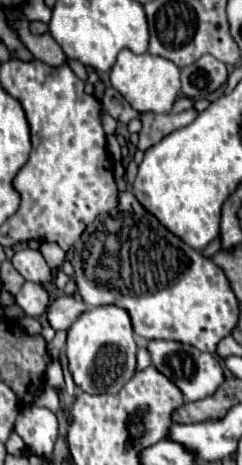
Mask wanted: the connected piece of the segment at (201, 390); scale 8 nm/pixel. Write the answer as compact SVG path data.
M149 341L147 349L151 351L151 363L181 389L185 401L197 401L197 399L209 397L225 381L225 375L217 357L211 353L203 353L193 345L183 345L177 341Z

